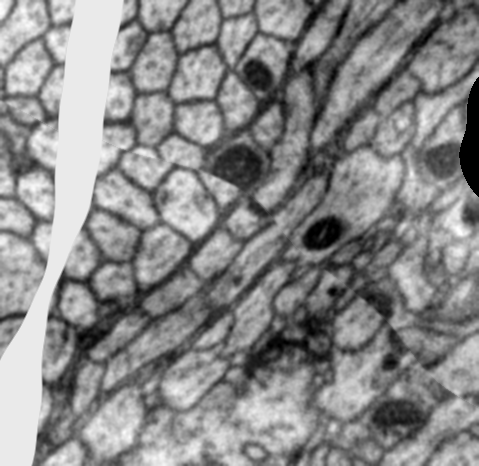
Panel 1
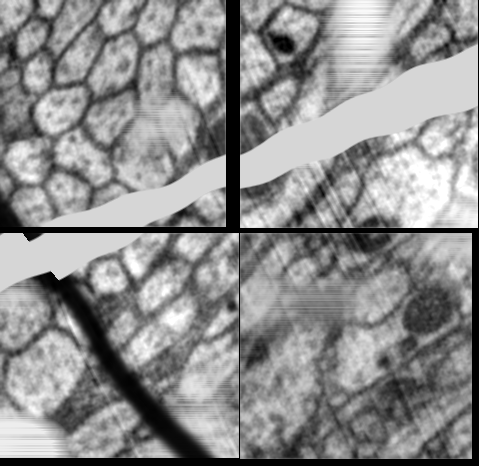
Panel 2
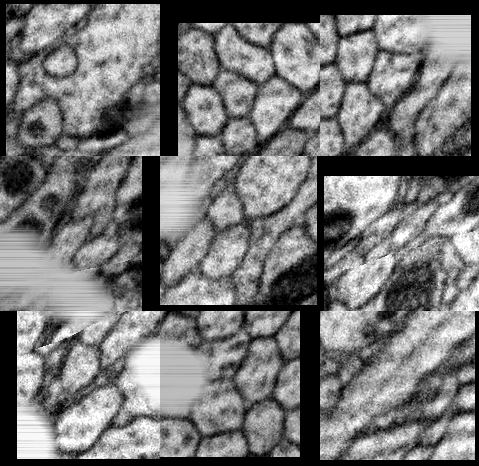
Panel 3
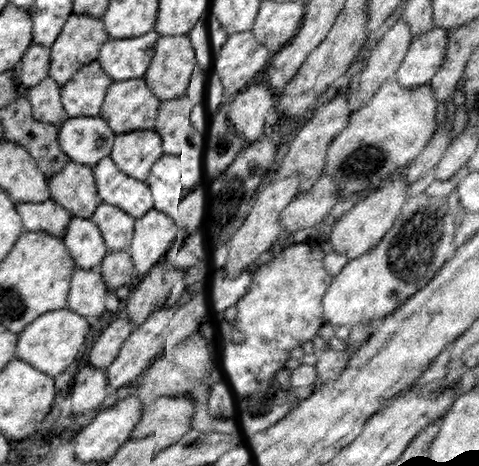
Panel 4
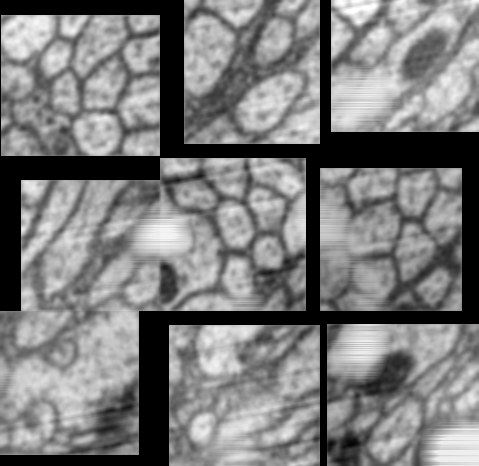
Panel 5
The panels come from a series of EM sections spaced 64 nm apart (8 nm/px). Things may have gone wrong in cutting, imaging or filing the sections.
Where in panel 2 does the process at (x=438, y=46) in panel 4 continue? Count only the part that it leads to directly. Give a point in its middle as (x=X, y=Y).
(x=445, y=131)

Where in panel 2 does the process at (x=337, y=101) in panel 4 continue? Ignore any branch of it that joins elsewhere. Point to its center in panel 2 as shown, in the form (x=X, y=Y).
(x=339, y=197)

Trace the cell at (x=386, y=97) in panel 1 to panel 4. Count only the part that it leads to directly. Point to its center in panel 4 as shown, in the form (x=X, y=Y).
(x=418, y=14)

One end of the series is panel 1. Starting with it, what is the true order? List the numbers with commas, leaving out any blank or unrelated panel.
1, 2, 5, 3, 4

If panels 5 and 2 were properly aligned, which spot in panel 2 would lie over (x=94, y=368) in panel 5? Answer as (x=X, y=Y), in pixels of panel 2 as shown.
(x=258, y=415)

